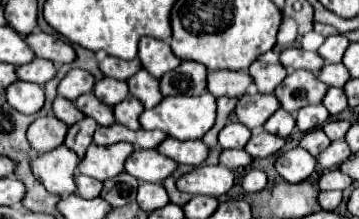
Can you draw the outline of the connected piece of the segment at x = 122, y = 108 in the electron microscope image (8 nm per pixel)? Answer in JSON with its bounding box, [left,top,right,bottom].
[113,97,145,131]

